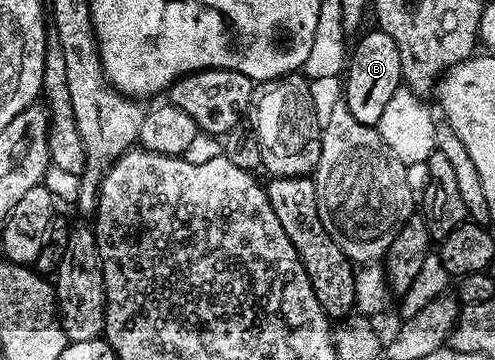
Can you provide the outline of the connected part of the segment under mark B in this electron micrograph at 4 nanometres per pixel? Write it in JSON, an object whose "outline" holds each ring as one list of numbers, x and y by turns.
{"outline":[[372,29,357,44,352,44,347,66,343,71,343,101,355,117,355,121,363,121,363,125,376,127,383,114,383,109,395,97,396,91,403,86,401,78,401,62,399,61,399,45,389,34,380,29]]}

